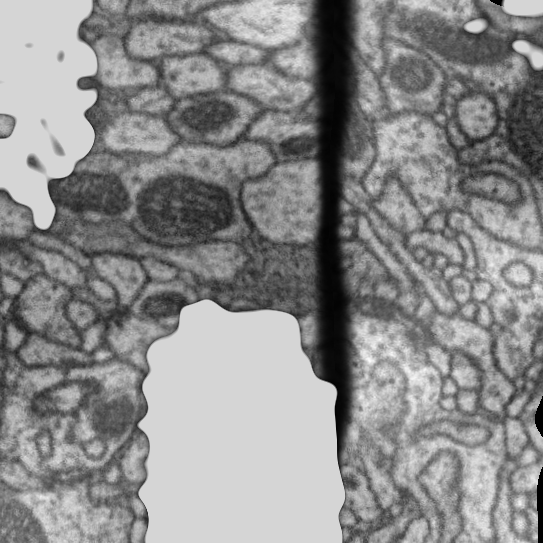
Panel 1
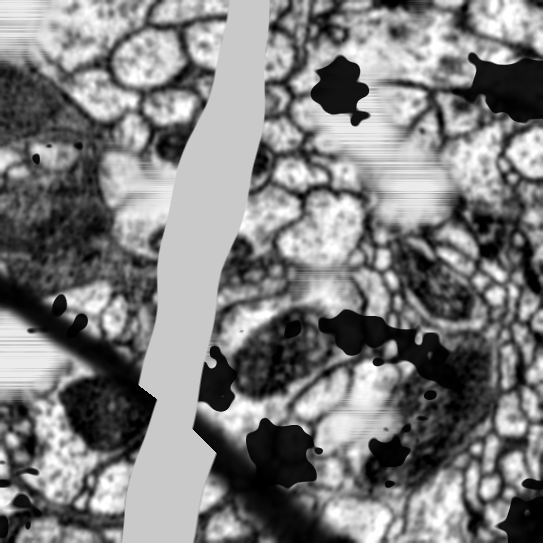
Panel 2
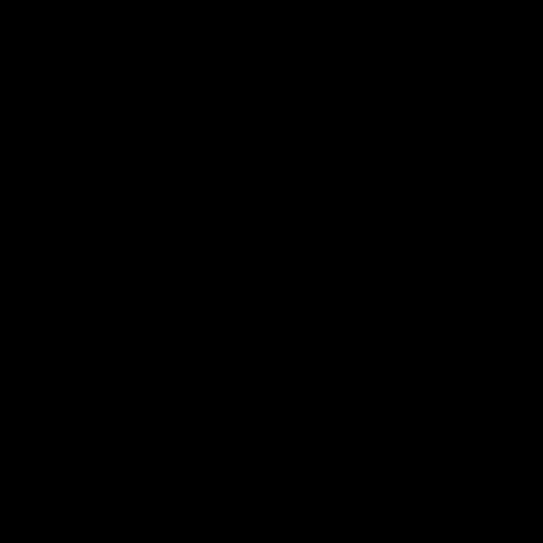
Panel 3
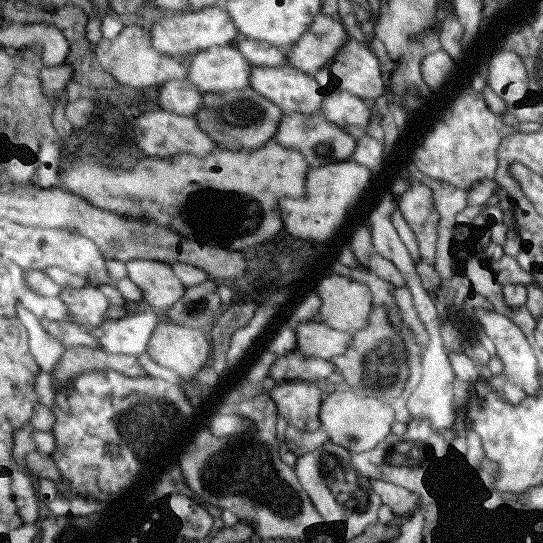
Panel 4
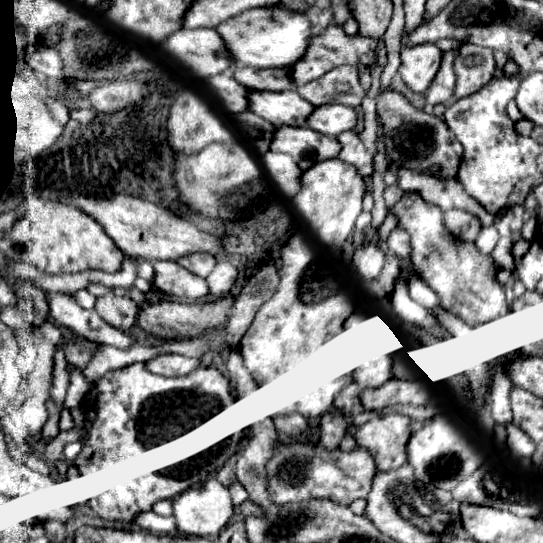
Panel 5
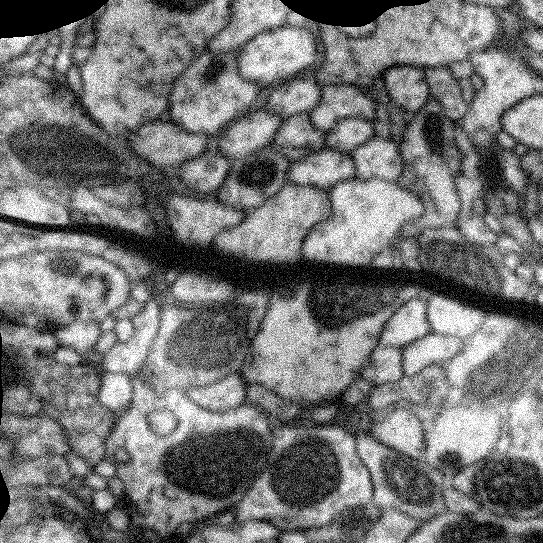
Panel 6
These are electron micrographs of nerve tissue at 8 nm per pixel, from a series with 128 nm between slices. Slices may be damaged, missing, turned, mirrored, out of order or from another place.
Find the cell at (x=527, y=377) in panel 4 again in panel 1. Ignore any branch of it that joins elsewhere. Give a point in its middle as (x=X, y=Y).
(x=466, y=374)

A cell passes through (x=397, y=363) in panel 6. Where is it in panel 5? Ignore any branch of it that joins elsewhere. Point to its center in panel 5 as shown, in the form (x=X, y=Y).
(x=372, y=368)

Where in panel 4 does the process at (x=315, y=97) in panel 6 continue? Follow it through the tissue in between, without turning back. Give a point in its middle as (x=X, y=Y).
(x=260, y=54)

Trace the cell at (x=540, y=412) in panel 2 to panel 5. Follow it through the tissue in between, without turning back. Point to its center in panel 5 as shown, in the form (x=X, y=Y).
(x=529, y=374)

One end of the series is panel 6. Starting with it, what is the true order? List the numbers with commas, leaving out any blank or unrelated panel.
6, 2, 5, 4, 1

